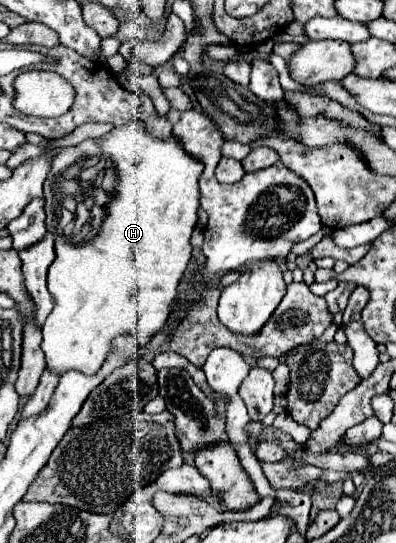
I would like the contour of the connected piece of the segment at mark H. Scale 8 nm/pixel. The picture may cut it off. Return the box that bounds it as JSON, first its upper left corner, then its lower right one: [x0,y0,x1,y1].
[42,120,202,376]

